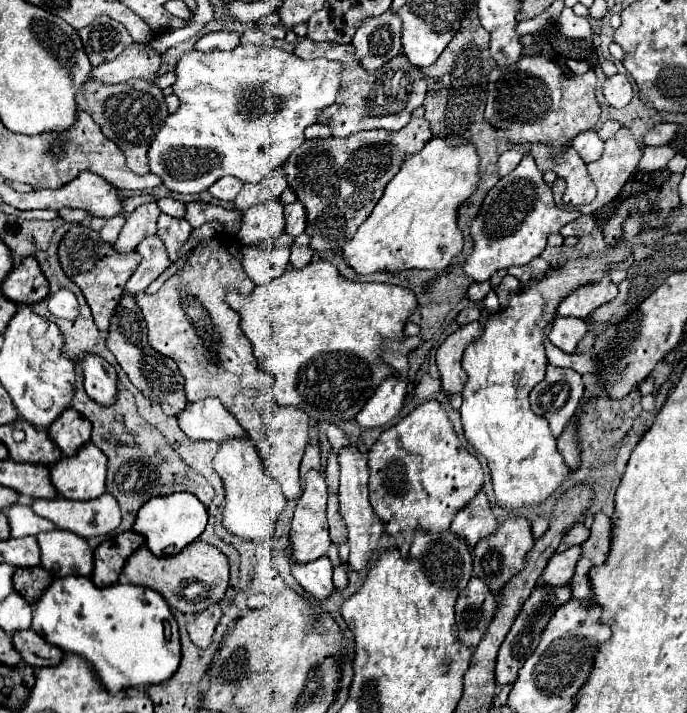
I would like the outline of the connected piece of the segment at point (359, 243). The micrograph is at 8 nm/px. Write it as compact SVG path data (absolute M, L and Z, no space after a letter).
M442 137L430 139L424 149L410 155L402 169L388 183L382 199L370 213L370 217L360 225L354 239L342 247L344 261L358 273L370 275L376 271L404 271L404 269L446 269L450 261L462 251L464 235L458 229L458 207L478 189L480 183L480 157L472 143L450 145Z

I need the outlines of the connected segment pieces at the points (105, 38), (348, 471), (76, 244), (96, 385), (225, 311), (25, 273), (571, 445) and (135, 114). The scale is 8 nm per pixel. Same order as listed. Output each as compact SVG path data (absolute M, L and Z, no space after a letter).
M108 17L94 19L88 27L82 27L78 33L94 67L104 61L116 59L130 45L146 47L144 43L136 43L122 23L112 23L112 19Z
M350 443L348 447L344 447L340 451L340 507L342 507L342 515L346 521L346 529L348 529L348 545L350 545L350 559L348 559L348 567L352 571L360 571L364 569L374 555L378 553L378 541L382 539L384 533L384 525L380 523L380 519L376 519L372 505L368 501L368 463L362 457L362 453L358 451L358 447L354 443Z
M74 225L60 243L60 263L66 271L66 275L82 289L82 293L92 309L96 327L100 331L108 331L110 319L124 295L124 283L130 279L132 271L136 271L136 267L140 263L140 255L136 251L132 251L128 255L118 255L114 245L104 243L96 235L96 231L92 231L86 225Z
M84 355L80 359L82 375L84 375L84 389L86 393L96 399L96 403L112 405L116 399L116 385L118 377L114 367L104 361L100 355Z
M214 237L210 241L202 241L198 243L192 251L190 251L190 259L186 263L186 267L178 273L174 273L158 293L154 295L146 295L140 293L136 295L136 303L142 309L142 315L146 319L148 325L148 341L150 345L174 359L186 379L186 397L190 403L202 401L206 397L218 397L232 413L236 413L236 419L240 419L240 425L248 431L252 443L256 443L266 471L268 475L282 487L284 497L288 501L296 501L302 495L302 487L300 487L300 475L298 475L298 467L302 461L302 455L306 451L308 445L308 429L310 429L310 421L306 411L300 411L298 407L280 407L276 403L276 397L272 393L272 385L274 385L274 377L268 375L266 371L260 369L254 353L252 353L252 343L248 341L248 337L242 333L240 329L240 315L226 303L226 293L228 291L238 291L242 295L250 295L254 291L254 283L252 279L244 273L242 263L240 263L240 241L236 239L236 243L228 237Z
M34 255L22 259L12 267L2 283L2 293L14 303L34 305L48 295L48 281Z
M572 417L570 423L566 425L566 429L562 431L562 435L556 439L558 451L572 471L576 471L580 467L580 439L576 433L578 433L576 431L576 417Z
M92 79L86 83L84 91L76 99L78 107L88 111L92 119L100 125L104 135L108 135L124 151L128 167L132 167L132 171L150 173L146 165L150 131L160 131L164 119L168 117L168 109L160 87L156 83L144 83L142 79L130 79L128 83L116 85L104 85Z

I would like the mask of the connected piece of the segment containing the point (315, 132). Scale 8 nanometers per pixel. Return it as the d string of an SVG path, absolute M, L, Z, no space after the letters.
M314 123L314 125L310 125L306 129L306 139L326 139L330 135L332 135L330 129L326 125L322 125L322 123Z

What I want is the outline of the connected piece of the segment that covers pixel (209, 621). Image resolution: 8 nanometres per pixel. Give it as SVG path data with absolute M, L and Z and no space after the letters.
M212 603L202 613L196 613L194 617L190 617L188 619L188 625L186 625L188 635L190 635L190 641L196 647L200 647L200 649L208 647L208 643L212 641L212 633L216 629L218 621L220 621L220 617L222 617L222 609L220 609L218 603Z

